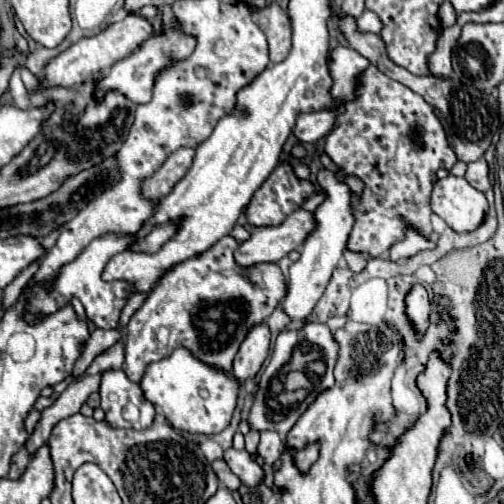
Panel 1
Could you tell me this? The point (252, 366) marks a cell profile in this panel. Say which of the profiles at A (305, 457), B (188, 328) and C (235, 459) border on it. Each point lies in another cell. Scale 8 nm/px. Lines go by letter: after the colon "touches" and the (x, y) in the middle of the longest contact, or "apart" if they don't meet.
A: apart
B: touches (242, 343)
C: apart

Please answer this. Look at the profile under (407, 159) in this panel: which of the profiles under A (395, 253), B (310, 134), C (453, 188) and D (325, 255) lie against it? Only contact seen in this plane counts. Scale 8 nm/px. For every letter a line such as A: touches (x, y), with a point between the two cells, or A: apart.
A: touches (405, 232)
B: touches (335, 117)
C: touches (430, 197)
D: touches (353, 217)

